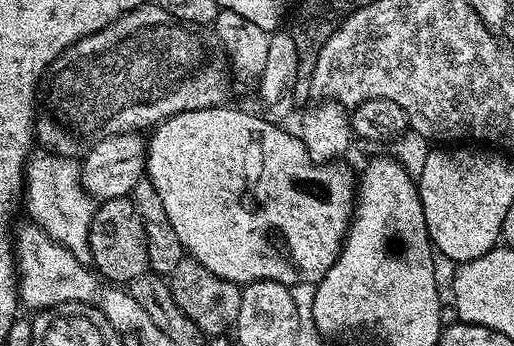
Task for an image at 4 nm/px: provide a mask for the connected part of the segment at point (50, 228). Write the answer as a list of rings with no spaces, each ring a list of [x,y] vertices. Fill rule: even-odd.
[[[44,153],[41,159],[33,158],[26,168],[26,207],[28,203],[28,211],[32,214],[29,215],[31,222],[41,227],[53,241],[65,247],[76,259],[84,261],[89,258],[88,238],[90,237],[94,200],[80,181],[80,168],[81,164],[75,158],[66,155]]]

